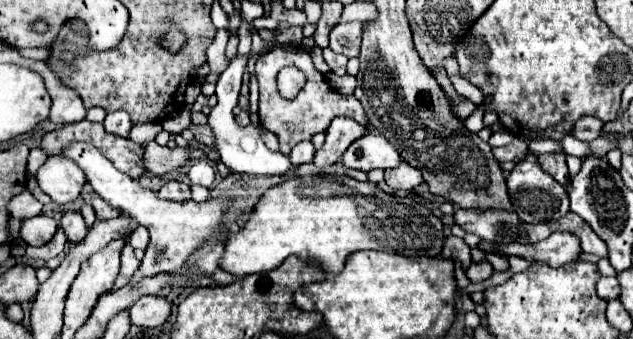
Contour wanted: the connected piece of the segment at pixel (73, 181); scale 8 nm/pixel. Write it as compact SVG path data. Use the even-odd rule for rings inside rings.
M49 156L47 162L37 170L35 178L39 188L57 204L73 202L85 186L85 174L81 168L73 164L73 160L65 160L61 156Z

